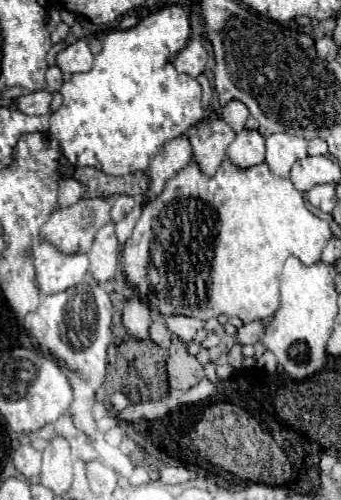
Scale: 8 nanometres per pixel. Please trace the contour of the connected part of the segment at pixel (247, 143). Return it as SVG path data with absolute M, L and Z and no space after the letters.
M244 129L228 147L228 157L238 167L252 167L264 161L264 137L258 131Z

